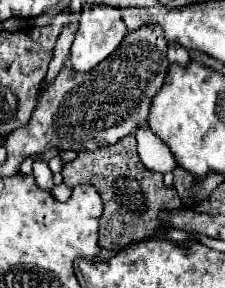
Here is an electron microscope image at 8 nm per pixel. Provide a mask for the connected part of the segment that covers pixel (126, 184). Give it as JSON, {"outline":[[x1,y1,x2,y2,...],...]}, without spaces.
{"outline":[[128,134,128,138,120,138,120,142,112,146,104,146,94,152,80,152,72,162,62,168,64,184,74,188,76,184,94,184,104,200,104,214,100,218,100,230,110,236,110,250,120,250,132,242,146,240,154,236,158,230,168,230,158,214,172,212,182,208,182,200,172,186,164,184,164,176,158,172,150,172,138,158,136,138]]}

